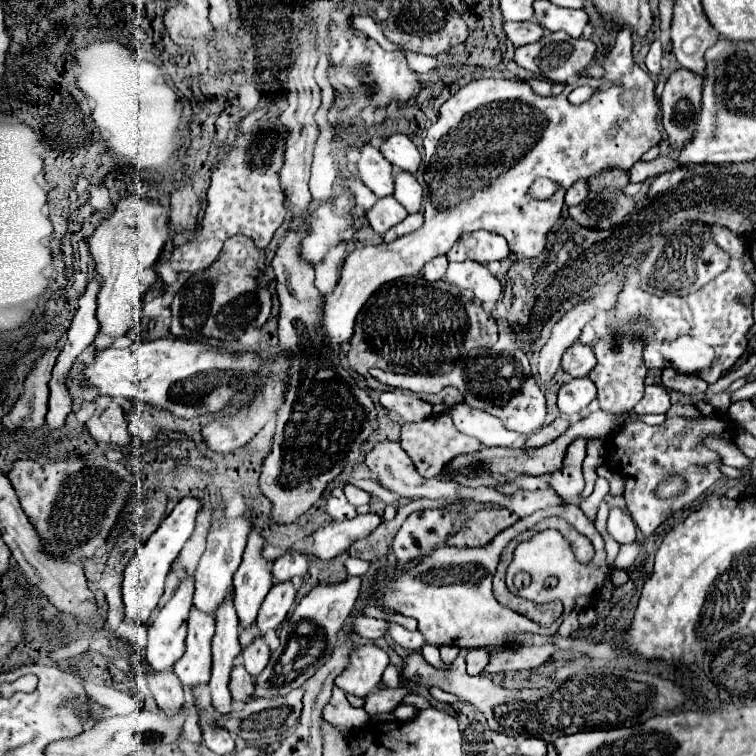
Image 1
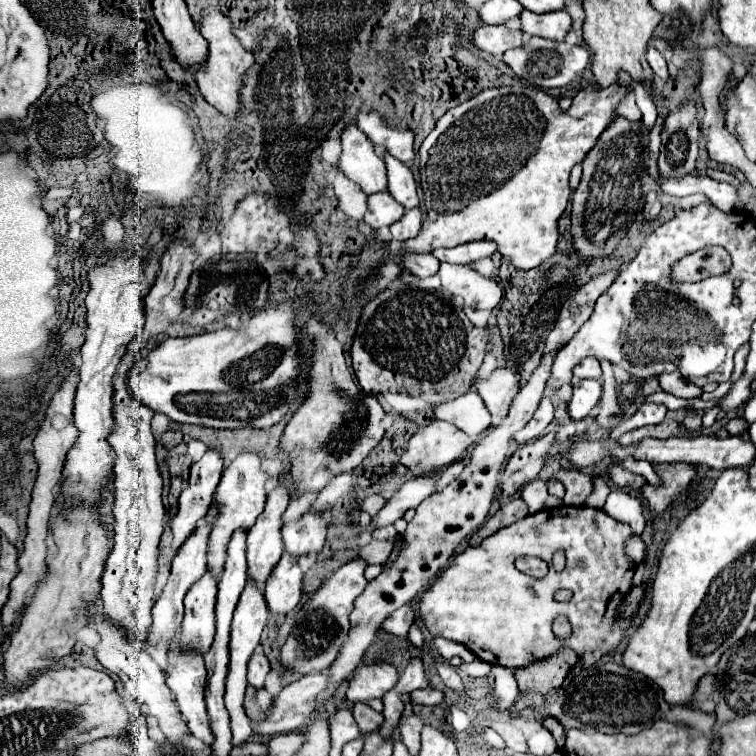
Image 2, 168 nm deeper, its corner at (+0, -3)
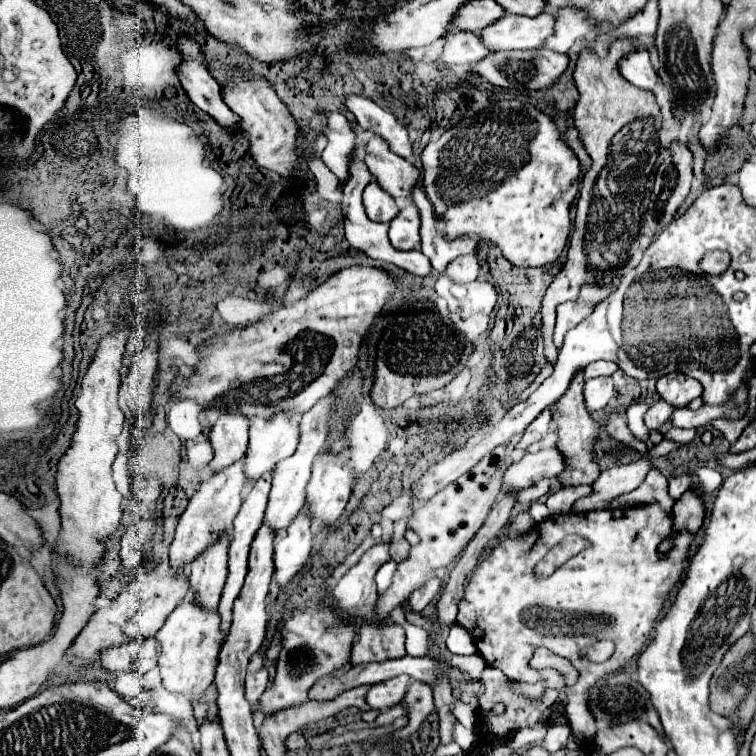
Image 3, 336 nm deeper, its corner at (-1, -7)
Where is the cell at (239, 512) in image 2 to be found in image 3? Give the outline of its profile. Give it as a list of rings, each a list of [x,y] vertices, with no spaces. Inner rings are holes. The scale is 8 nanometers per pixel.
[[[276,415],[270,421],[254,419],[250,423],[250,441],[244,455],[244,475],[246,485],[254,485],[266,471],[296,451],[298,445],[298,425],[290,415]]]

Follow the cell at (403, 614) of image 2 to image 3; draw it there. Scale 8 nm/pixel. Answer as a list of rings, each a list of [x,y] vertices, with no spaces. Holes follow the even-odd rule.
[[[430,579],[422,589],[414,591],[414,595],[408,599],[408,605],[402,607],[402,611],[414,611],[414,613],[420,613],[440,591],[442,587],[442,581],[440,579]]]

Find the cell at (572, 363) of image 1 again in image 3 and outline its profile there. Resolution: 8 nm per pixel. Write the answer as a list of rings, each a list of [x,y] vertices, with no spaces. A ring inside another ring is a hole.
[[[594,361],[584,369],[584,377],[592,379],[592,377],[604,377],[604,375],[612,375],[618,369],[616,363],[612,361]]]

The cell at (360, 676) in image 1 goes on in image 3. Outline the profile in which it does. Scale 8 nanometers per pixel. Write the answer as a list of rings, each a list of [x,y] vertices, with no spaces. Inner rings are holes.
[[[398,675],[394,679],[386,679],[382,683],[372,685],[366,693],[366,703],[378,711],[386,711],[394,707],[404,697],[408,689],[408,679],[410,679],[408,675]]]

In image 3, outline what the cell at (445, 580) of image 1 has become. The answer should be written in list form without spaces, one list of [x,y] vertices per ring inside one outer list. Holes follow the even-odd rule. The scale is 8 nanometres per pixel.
[[[658,505],[550,515],[546,521],[534,525],[528,533],[516,539],[508,537],[500,541],[480,561],[474,575],[468,579],[464,587],[464,597],[458,603],[456,623],[470,633],[478,653],[490,667],[500,669],[510,679],[516,679],[522,683],[542,683],[546,689],[560,691],[566,699],[566,717],[570,721],[574,735],[586,741],[596,731],[596,721],[586,707],[586,691],[598,681],[598,677],[604,677],[606,673],[612,673],[624,667],[640,649],[646,647],[668,593],[672,591],[676,581],[682,577],[684,561],[688,557],[688,549],[694,537],[688,531],[678,533],[676,537],[672,537],[674,539],[672,551],[668,555],[658,555],[658,543],[666,537],[672,537],[672,515],[662,511]],[[568,535],[580,535],[588,539],[590,547],[582,549],[576,557],[568,559],[550,577],[536,577],[534,575],[536,563],[548,553],[550,547],[558,545]],[[598,639],[612,639],[616,643],[614,655],[608,661],[598,665],[582,661],[580,649]],[[538,647],[546,647],[552,653],[572,661],[572,665],[580,671],[578,683],[572,687],[566,687],[562,675],[554,669],[532,671],[528,663]]]

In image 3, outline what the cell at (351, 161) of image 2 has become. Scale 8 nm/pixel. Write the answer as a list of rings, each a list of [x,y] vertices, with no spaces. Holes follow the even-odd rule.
[[[342,113],[328,115],[328,147],[322,153],[322,161],[344,183],[346,167],[350,167],[350,155],[358,149],[358,139],[352,123]]]

